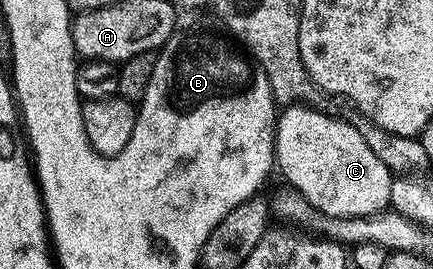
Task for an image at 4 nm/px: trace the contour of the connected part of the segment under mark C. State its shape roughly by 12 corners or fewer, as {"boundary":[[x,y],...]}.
{"boundary":[[275,121],[275,163],[334,219],[389,207],[393,173],[346,121]]}

